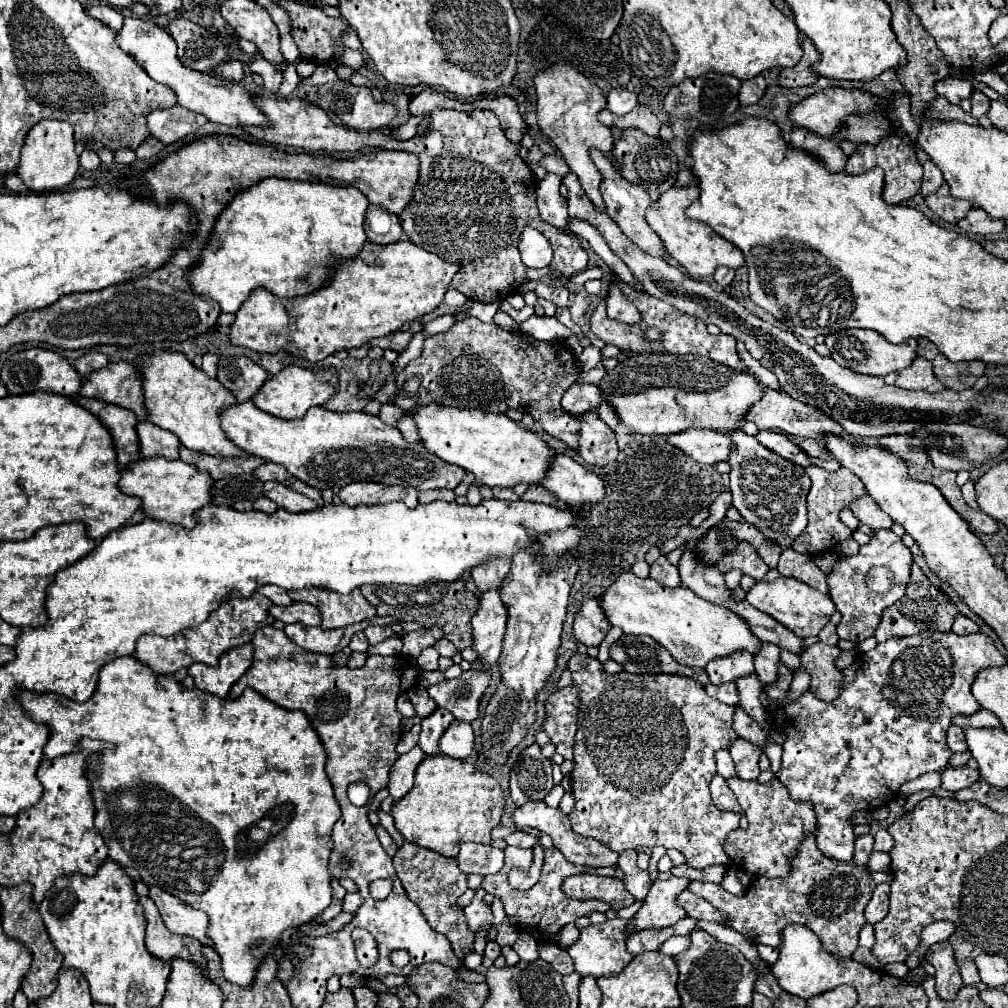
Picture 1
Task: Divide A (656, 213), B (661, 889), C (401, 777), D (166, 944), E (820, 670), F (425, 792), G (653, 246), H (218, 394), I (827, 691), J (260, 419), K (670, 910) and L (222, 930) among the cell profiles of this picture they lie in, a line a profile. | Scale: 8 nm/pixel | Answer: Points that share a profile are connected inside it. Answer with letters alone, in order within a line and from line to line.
A
B K
C
D
E I
F
G
H
J
L

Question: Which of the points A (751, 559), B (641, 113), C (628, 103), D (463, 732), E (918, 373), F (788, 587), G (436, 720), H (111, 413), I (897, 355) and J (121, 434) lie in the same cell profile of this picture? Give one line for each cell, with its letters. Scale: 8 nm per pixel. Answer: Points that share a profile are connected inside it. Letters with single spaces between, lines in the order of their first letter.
A
B
C
D
E
F
G
H J
I

